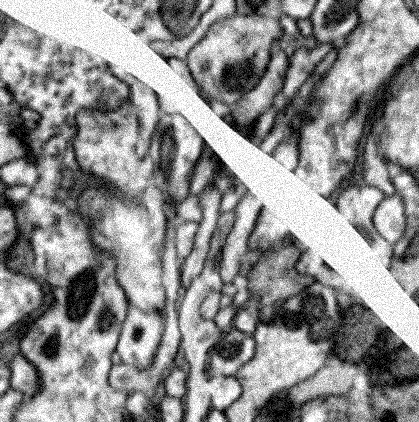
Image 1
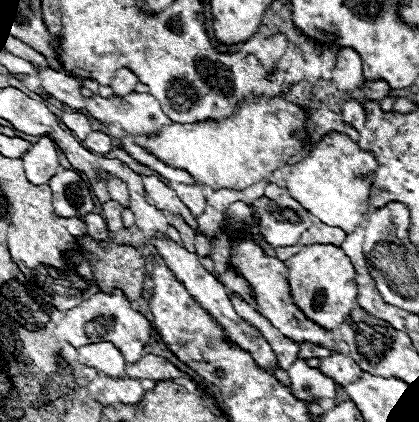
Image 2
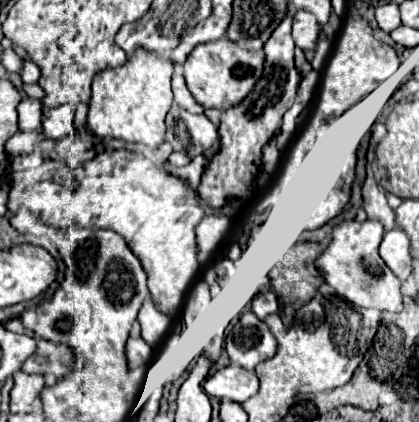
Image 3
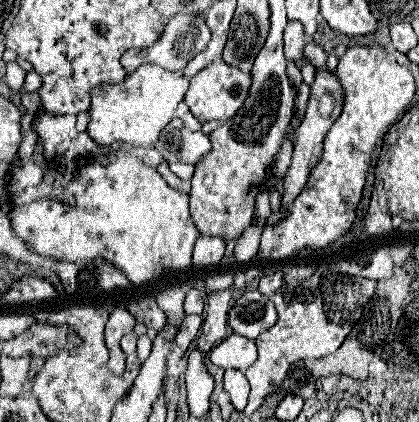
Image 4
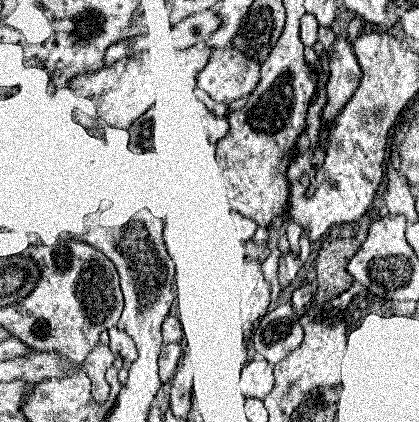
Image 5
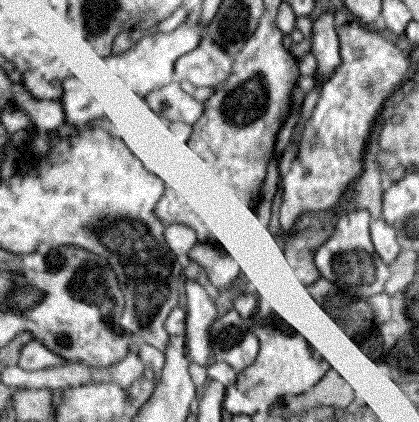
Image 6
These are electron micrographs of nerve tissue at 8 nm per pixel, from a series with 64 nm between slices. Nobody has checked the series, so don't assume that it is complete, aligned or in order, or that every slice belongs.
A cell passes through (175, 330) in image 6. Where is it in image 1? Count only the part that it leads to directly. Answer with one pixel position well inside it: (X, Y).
(176, 384)

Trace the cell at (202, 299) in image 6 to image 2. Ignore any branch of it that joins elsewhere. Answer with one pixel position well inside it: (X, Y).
(159, 194)

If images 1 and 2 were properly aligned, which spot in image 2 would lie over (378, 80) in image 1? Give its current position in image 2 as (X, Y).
(231, 398)

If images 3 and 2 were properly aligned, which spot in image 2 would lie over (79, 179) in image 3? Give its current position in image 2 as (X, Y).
(294, 104)

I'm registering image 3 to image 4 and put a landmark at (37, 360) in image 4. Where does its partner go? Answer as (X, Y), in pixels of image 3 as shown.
(51, 381)

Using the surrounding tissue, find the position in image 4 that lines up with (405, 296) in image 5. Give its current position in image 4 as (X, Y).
(376, 275)

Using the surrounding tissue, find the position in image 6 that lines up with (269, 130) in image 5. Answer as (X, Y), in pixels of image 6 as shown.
(247, 115)

